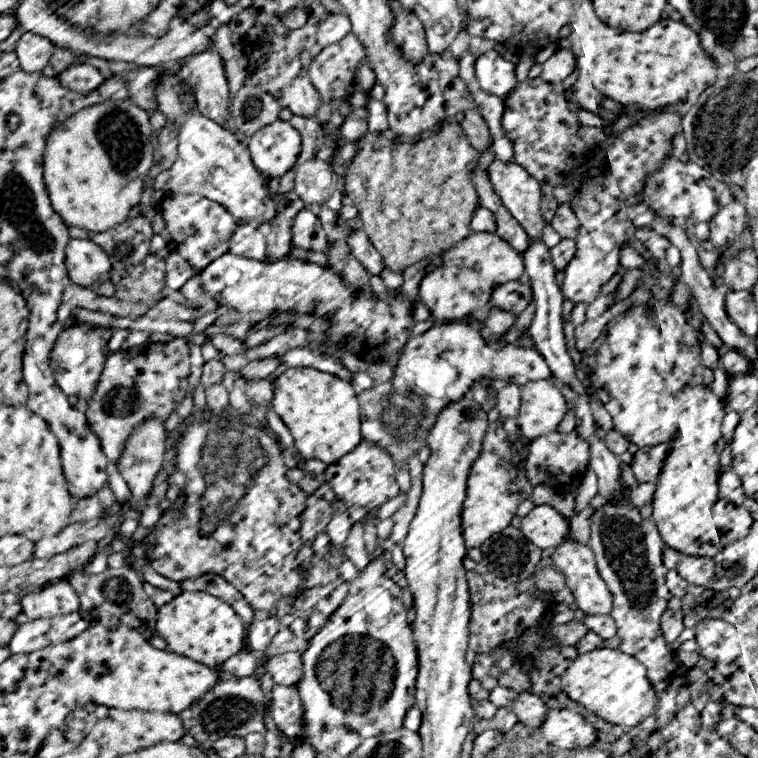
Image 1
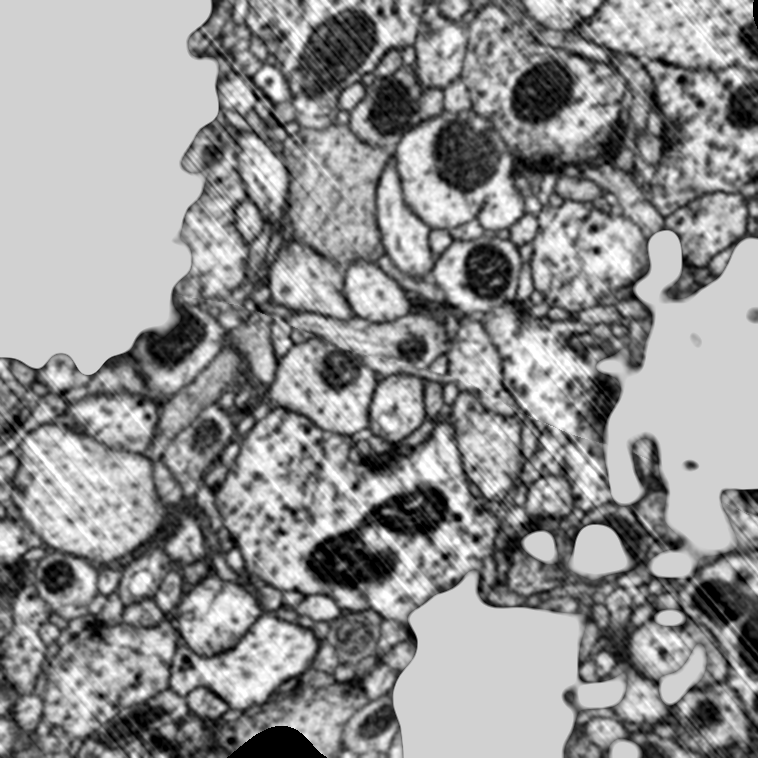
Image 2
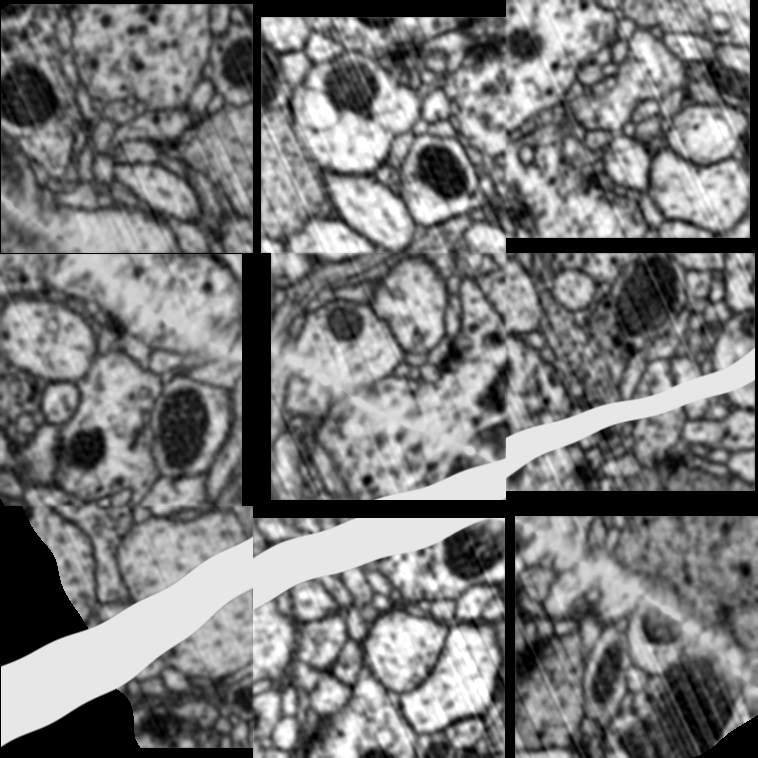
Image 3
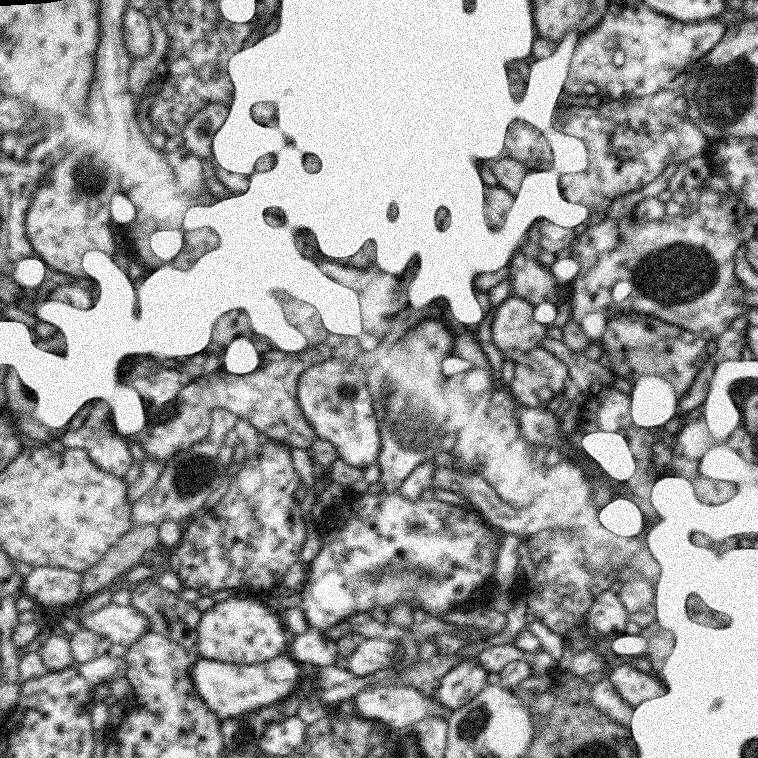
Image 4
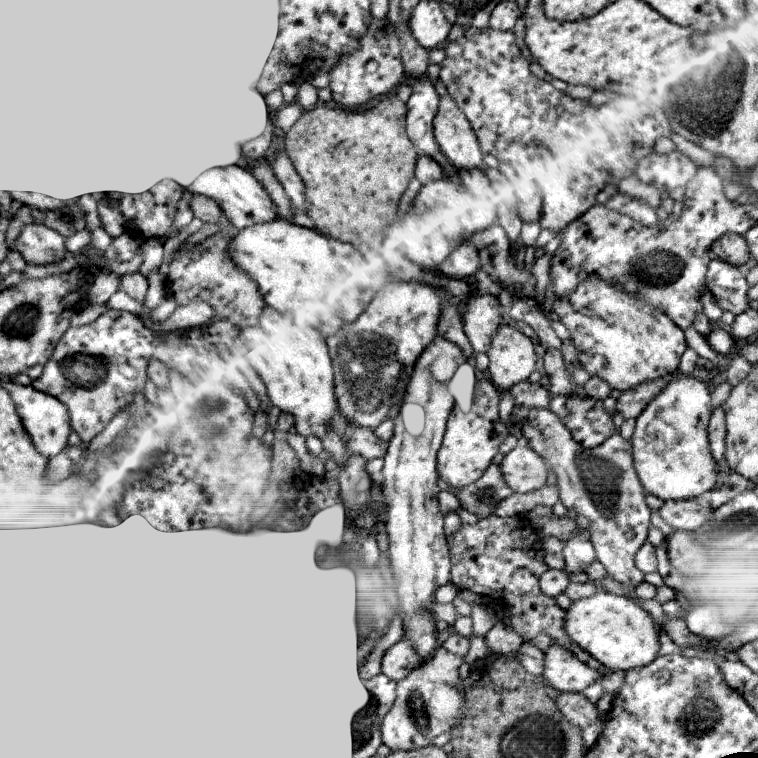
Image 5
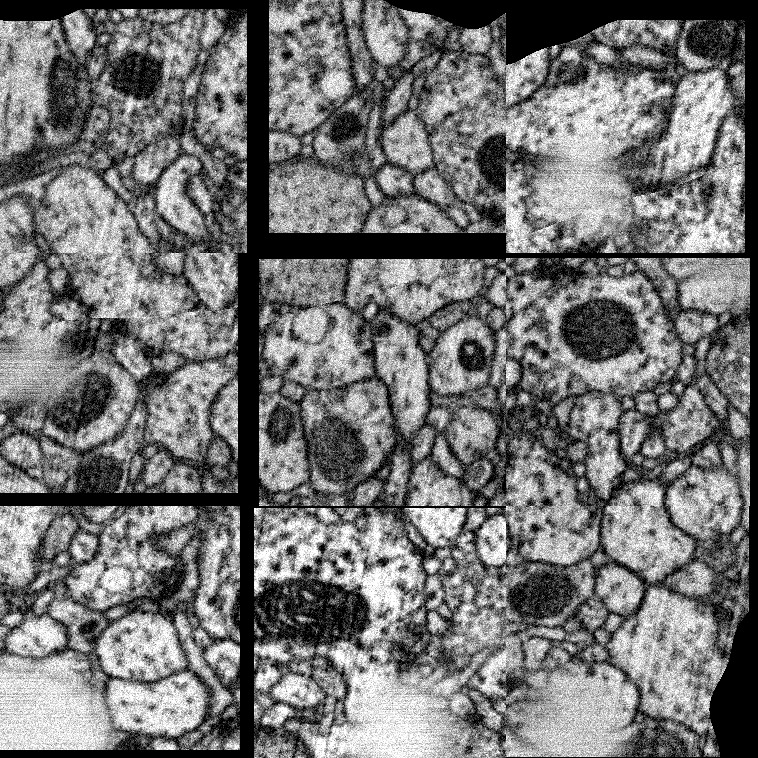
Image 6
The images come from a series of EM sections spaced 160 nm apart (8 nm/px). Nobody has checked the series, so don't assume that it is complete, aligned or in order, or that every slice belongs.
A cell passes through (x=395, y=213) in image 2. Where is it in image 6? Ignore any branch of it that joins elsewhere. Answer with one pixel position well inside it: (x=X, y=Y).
(x=401, y=361)

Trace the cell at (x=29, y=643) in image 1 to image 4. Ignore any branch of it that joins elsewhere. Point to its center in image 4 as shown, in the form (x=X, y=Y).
(x=88, y=646)

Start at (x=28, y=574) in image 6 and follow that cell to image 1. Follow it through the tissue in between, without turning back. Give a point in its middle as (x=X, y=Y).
(x=2, y=475)

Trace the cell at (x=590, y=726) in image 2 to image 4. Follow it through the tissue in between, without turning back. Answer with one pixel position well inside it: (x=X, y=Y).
(x=604, y=695)

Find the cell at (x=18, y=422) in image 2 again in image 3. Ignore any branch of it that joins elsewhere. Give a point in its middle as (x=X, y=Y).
(x=108, y=525)

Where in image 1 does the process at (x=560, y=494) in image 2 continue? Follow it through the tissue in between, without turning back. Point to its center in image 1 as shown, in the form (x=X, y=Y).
(x=547, y=527)

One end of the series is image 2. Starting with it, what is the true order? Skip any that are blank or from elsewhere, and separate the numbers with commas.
2, 3, 6, 4, 5, 1

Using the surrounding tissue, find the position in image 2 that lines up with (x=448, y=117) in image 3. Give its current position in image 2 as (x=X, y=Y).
(x=525, y=239)

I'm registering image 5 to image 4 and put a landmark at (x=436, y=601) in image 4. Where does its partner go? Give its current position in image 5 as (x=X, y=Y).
(x=386, y=568)

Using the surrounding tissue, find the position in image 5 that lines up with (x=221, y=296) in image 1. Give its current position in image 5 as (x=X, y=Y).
(x=167, y=263)

